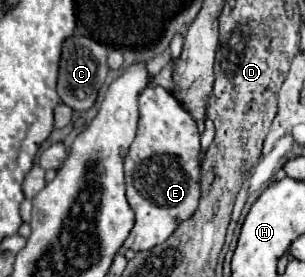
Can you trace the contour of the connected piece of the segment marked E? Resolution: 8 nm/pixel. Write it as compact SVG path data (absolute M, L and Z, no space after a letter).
M144 87L138 95L138 133L124 161L126 197L136 213L136 223L124 241L126 249L146 251L164 243L176 225L188 219L200 197L198 189L198 149L200 133L188 111L162 87Z

